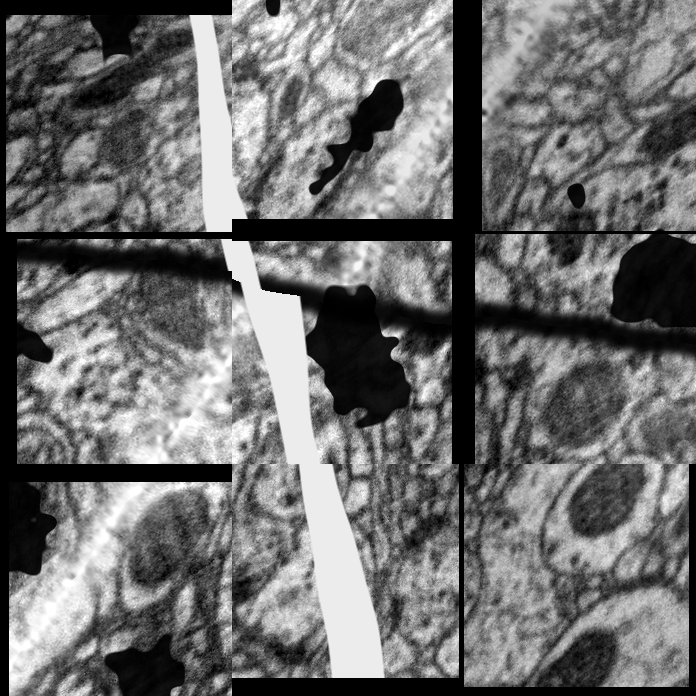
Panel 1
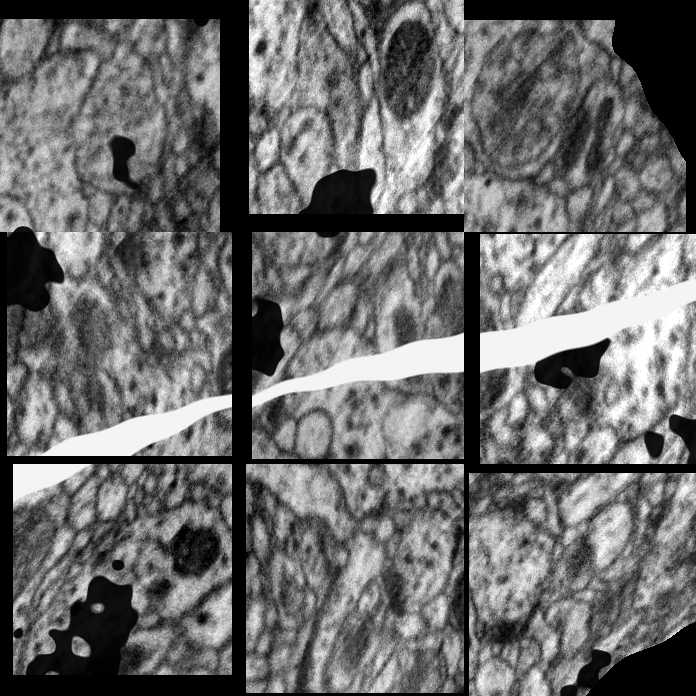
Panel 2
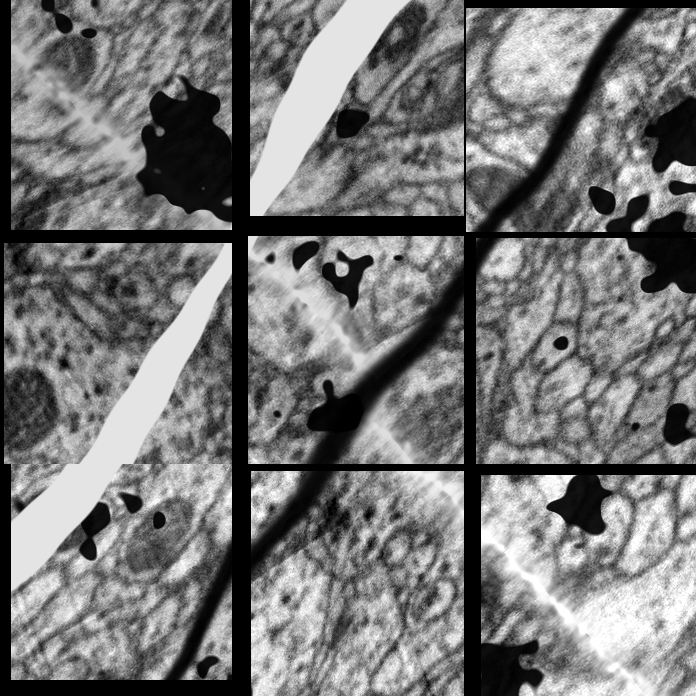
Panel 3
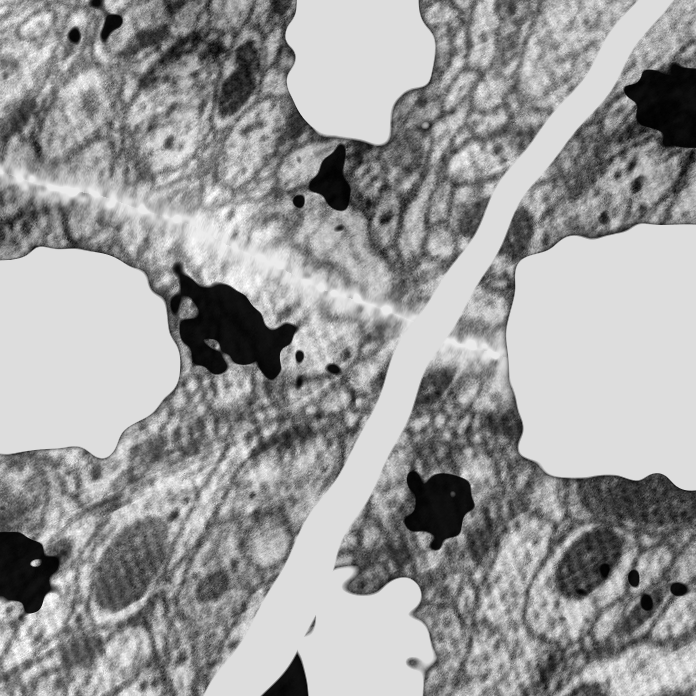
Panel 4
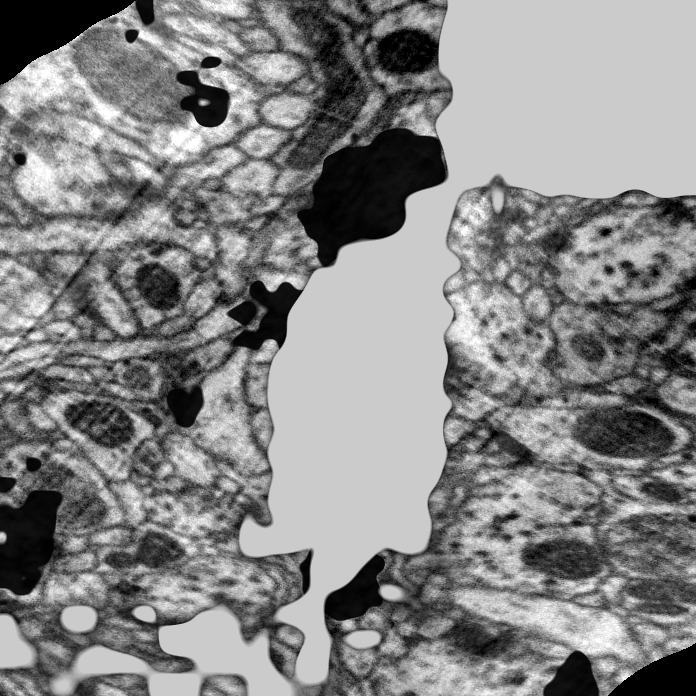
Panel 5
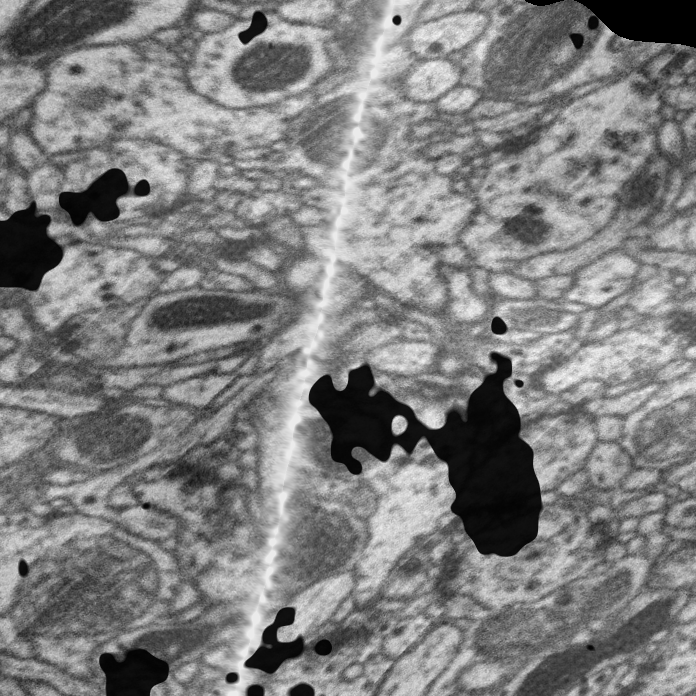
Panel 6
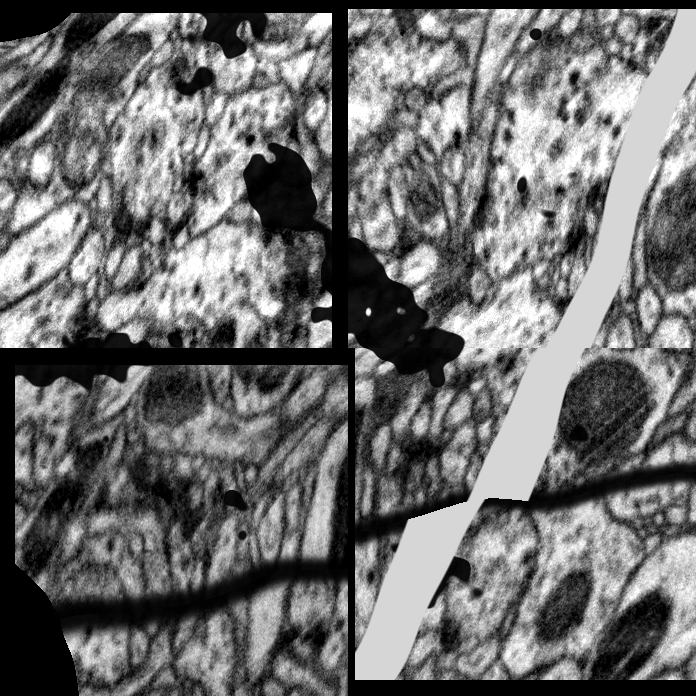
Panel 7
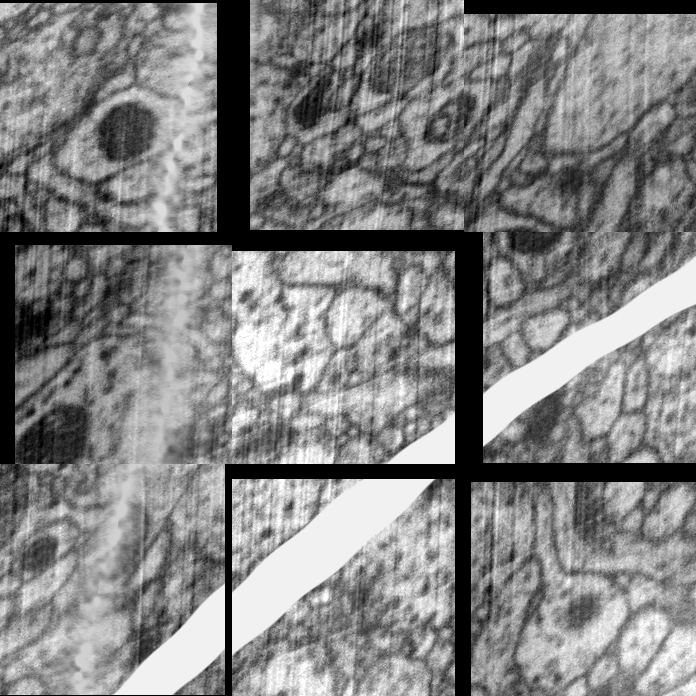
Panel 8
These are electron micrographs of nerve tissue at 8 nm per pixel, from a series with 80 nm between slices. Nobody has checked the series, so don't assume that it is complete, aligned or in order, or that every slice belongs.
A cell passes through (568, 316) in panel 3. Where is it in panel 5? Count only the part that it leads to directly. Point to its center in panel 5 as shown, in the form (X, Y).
(219, 160)

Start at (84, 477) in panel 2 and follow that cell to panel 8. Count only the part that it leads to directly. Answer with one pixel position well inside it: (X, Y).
(626, 436)

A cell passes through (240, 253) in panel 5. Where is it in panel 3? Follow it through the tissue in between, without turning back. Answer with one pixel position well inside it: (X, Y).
(505, 263)

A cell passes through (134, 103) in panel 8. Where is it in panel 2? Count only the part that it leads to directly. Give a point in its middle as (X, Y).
(607, 532)

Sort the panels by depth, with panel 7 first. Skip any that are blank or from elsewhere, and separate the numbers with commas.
7, 6, 1, 2, 4, 5, 8, 3

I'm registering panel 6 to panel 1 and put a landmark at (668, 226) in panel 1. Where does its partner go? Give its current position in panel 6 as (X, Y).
(568, 142)

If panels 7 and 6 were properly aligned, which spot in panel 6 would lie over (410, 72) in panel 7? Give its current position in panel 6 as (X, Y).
(644, 316)

